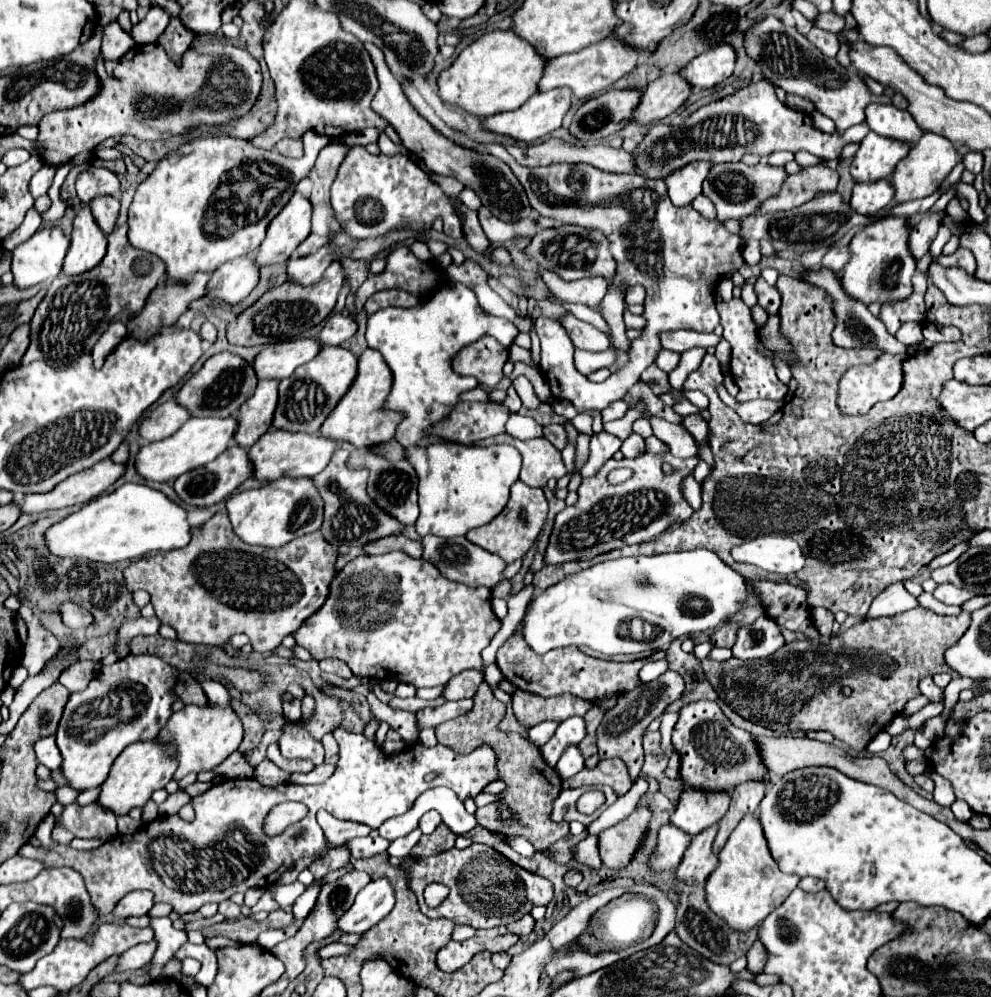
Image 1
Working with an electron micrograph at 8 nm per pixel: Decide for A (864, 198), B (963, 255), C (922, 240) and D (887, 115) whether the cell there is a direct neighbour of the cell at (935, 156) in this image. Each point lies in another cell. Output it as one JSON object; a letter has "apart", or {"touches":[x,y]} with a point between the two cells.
{"A":{"touches":[892,187]},"B":"apart","C":"apart","D":{"touches":[918,139]}}

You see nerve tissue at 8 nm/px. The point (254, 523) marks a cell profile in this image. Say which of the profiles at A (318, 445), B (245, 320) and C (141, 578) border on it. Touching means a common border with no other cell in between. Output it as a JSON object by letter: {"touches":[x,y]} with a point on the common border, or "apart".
{"A":{"touches":[288,476]},"B":"apart","C":{"touches":[262,545]}}

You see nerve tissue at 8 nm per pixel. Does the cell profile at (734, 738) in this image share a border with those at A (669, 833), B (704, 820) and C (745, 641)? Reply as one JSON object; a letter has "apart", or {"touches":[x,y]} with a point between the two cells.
{"A":"apart","B":{"touches":[706,790]},"C":"apart"}

